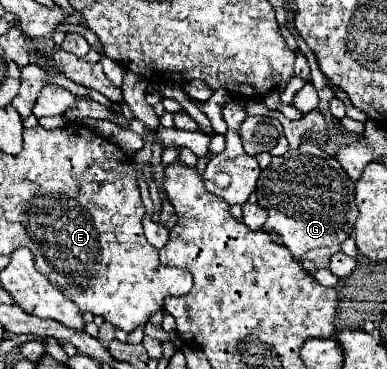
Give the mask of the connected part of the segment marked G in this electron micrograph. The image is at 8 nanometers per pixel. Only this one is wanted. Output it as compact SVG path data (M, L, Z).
M303 140L297 150L271 158L271 164L261 170L257 180L259 206L267 210L265 230L281 236L283 244L311 274L327 268L341 244L351 236L357 218L355 182L347 176L341 164L323 152L317 144Z

